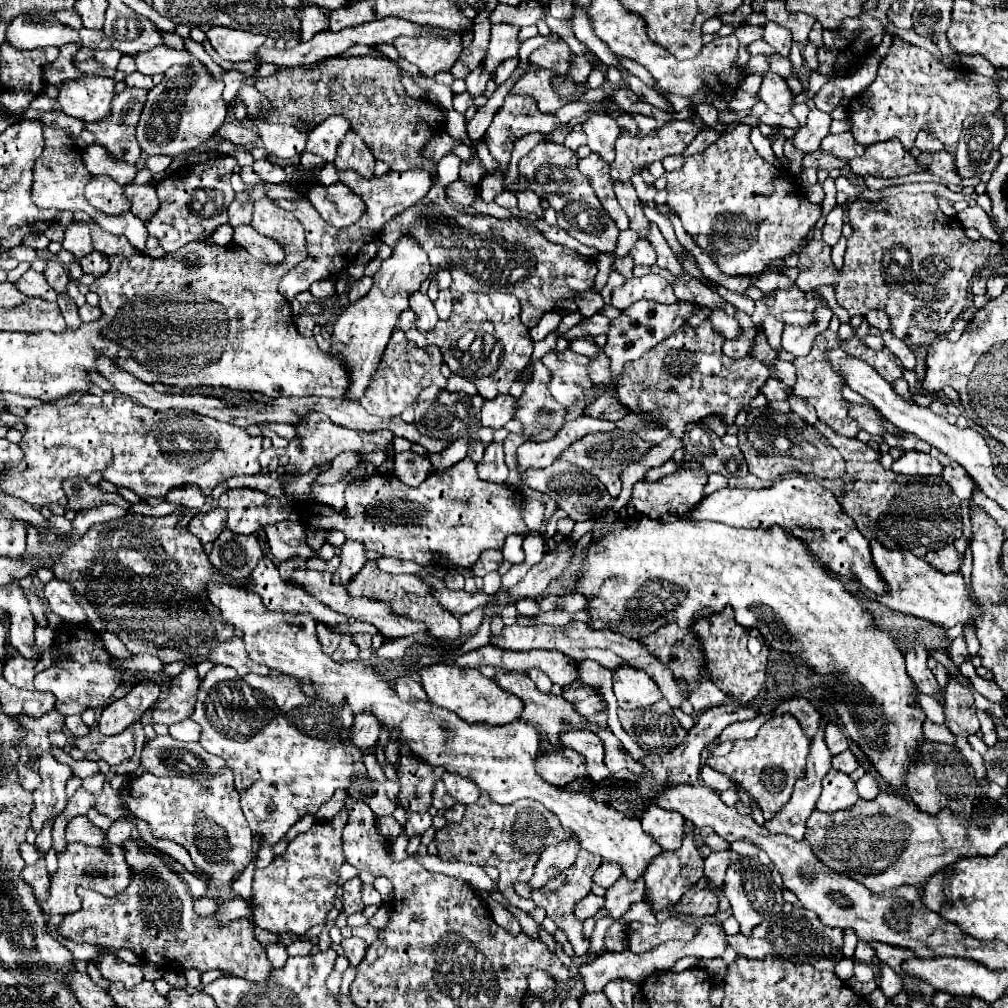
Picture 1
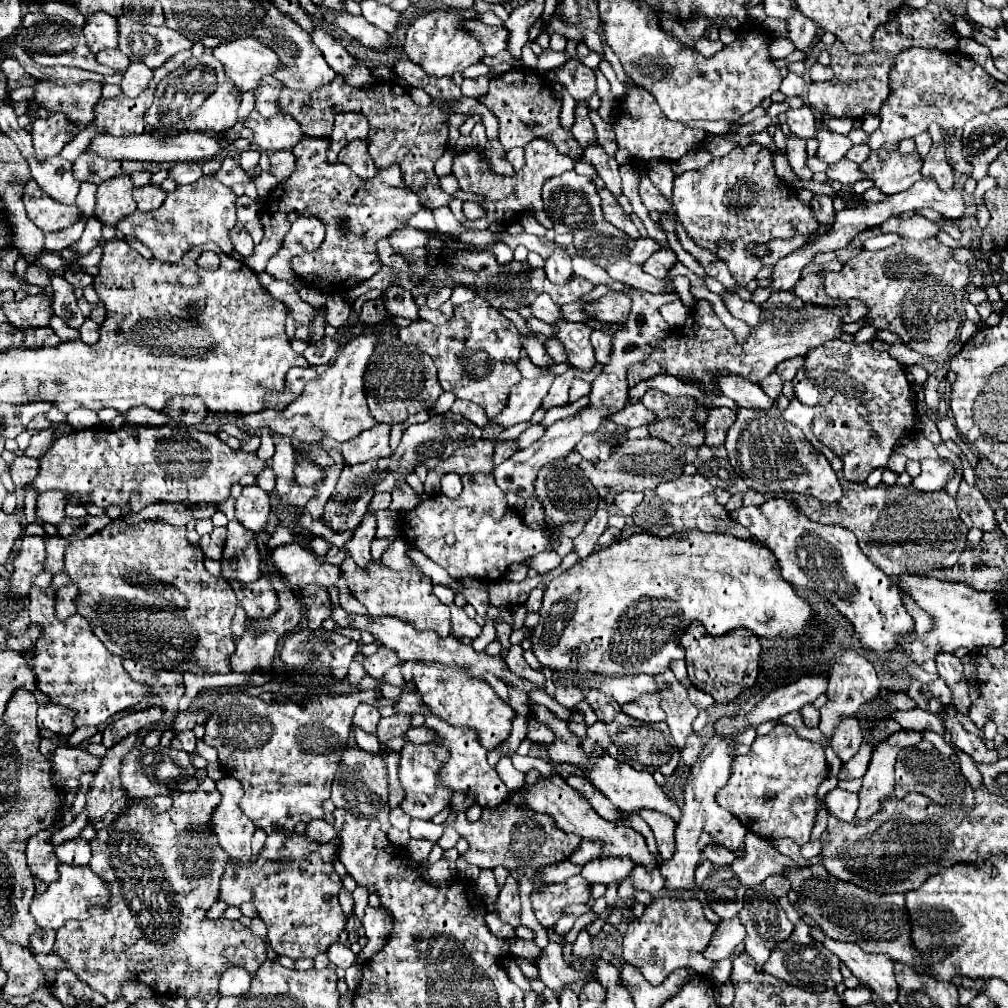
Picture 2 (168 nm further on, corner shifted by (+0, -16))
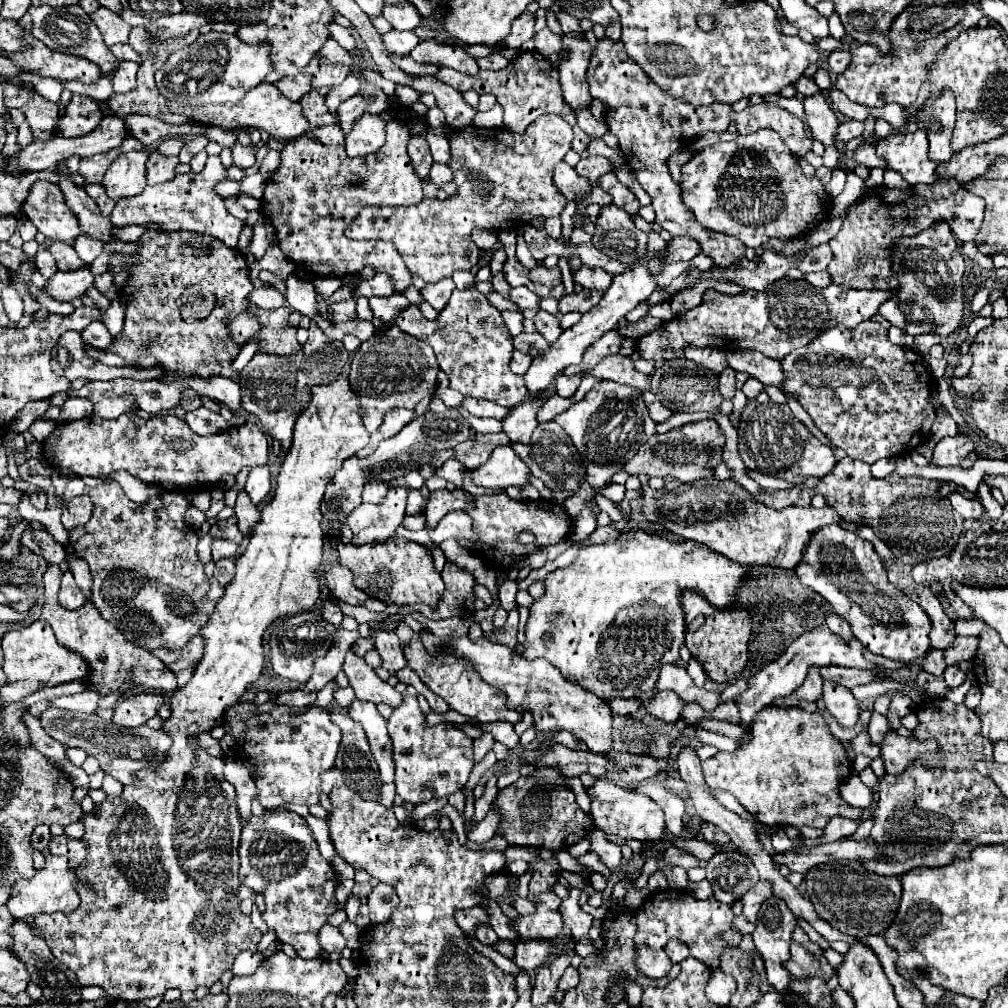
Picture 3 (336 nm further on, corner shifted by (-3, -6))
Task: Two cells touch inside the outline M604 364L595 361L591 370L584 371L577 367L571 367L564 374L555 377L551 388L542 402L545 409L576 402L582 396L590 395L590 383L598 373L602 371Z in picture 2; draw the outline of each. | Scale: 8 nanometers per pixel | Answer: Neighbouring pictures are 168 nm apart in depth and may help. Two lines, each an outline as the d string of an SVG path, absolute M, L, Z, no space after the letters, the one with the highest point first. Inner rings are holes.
M595 361L595 364L593 364L593 367L591 367L591 370L589 371L571 367L564 374L558 375L555 377L547 396L545 396L542 406L545 406L545 409L547 410L551 407L567 404L570 397L571 383L574 382L574 379L592 383L594 377L597 377L598 373L600 373L603 368L604 364Z
M574 379L571 383L569 402L576 402L582 396L590 395L590 383L584 382L584 380Z

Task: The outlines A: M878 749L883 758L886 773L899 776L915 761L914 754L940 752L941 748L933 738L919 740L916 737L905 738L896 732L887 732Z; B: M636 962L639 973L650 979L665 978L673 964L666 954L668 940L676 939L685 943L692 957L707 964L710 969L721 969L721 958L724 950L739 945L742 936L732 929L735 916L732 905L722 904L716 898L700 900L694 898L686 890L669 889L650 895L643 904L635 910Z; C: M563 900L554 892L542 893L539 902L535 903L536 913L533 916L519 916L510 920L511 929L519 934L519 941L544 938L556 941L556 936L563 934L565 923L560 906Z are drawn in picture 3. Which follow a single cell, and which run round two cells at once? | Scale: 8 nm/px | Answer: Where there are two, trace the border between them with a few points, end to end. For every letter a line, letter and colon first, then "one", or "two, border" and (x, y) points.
A: one
B: one
C: one

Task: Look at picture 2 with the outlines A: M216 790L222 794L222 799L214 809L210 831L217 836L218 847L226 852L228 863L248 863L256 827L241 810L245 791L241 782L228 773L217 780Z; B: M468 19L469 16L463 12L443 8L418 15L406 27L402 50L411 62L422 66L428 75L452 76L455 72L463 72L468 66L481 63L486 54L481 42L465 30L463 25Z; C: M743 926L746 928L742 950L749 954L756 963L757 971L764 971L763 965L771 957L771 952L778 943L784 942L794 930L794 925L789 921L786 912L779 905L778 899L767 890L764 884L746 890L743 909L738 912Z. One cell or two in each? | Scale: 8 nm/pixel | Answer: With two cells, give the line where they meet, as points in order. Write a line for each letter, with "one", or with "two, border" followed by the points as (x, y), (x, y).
A: one
B: one
C: one

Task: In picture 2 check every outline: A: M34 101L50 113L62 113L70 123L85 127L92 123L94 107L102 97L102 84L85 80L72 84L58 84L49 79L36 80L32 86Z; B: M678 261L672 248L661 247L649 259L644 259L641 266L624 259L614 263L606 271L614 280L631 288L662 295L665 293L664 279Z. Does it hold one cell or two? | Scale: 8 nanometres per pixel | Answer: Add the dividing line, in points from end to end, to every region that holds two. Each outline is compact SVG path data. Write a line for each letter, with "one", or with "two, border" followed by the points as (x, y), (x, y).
A: one
B: two, border (641, 266), (647, 273), (663, 279)

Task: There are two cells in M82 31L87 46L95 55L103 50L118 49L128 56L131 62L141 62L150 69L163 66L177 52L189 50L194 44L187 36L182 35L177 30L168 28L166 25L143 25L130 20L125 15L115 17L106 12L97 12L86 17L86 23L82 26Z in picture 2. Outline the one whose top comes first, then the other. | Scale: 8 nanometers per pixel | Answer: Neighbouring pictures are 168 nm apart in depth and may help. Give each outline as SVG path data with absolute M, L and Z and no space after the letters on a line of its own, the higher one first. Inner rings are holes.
M97 12L86 17L82 31L90 51L96 55L103 50L118 49L118 28L118 17L106 12Z
M122 15L118 17L118 50L147 68L163 66L165 62L183 50L189 50L194 42L187 36L166 25L143 25Z

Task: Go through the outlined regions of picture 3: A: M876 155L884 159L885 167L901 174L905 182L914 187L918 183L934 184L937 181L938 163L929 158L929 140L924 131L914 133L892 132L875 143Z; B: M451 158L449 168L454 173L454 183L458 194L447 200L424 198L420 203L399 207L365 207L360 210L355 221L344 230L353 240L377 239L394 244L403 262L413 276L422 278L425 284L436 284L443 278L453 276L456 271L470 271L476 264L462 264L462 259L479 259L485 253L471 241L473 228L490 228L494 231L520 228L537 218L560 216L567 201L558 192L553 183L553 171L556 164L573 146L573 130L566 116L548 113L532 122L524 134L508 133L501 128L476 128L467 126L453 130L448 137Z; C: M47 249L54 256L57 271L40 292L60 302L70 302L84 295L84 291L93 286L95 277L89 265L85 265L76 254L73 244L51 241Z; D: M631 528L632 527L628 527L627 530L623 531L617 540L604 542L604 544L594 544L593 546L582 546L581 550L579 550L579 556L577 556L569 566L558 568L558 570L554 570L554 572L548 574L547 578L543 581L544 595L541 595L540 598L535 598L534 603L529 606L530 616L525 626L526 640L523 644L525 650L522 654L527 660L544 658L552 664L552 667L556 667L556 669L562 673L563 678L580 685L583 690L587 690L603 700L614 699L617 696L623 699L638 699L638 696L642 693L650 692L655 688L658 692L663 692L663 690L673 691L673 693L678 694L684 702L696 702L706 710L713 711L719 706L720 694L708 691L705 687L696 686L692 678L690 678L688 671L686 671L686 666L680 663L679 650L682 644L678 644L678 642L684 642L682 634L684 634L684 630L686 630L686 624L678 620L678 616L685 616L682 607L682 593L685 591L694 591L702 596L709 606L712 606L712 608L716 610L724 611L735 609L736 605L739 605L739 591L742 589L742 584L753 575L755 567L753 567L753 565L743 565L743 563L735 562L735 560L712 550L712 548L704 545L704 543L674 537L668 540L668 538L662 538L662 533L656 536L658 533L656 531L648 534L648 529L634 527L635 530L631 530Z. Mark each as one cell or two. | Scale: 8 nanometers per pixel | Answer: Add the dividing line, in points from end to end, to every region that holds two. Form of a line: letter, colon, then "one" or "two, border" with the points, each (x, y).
A: one
B: one
C: two, border (85, 266), (72, 270), (57, 270)
D: two, border (679, 663), (665, 663), (659, 669), (654, 687)

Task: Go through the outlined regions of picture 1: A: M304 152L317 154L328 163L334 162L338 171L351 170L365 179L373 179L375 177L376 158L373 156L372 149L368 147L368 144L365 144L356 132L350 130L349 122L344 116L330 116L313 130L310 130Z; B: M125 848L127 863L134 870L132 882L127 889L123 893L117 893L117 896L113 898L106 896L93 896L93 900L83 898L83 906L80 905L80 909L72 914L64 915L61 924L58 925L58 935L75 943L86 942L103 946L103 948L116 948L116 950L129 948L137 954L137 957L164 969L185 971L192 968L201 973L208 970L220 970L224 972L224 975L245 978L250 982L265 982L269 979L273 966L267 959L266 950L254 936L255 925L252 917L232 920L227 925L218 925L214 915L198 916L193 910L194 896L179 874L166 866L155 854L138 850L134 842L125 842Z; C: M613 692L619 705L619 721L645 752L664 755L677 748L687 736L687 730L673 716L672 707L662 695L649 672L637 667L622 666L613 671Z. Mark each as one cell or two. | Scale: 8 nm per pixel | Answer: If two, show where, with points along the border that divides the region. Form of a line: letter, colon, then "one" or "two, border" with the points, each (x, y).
A: two, border (349, 129), (336, 145), (334, 161)
B: one
C: two, border (663, 698), (646, 707), (619, 709)

